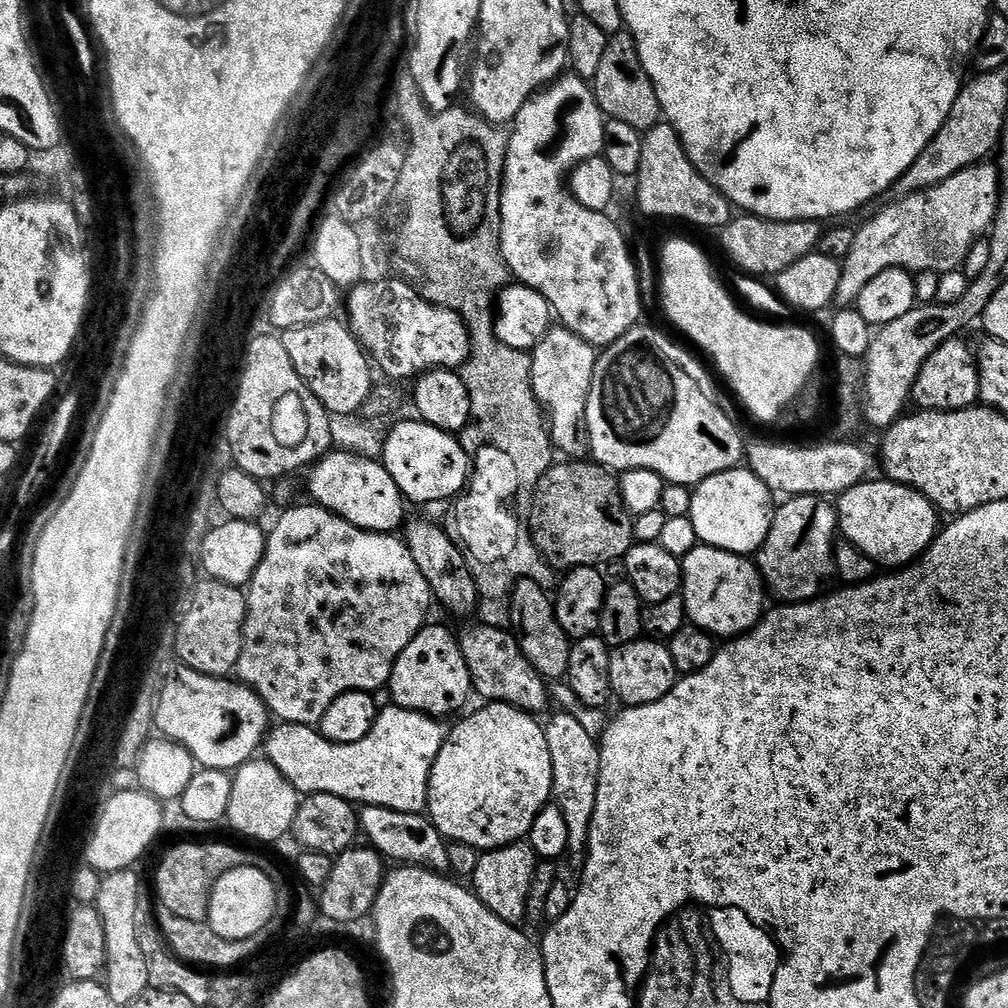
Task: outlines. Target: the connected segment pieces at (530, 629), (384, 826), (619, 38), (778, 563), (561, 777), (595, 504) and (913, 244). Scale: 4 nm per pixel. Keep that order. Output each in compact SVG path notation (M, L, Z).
M517 579L511 585L511 604L512 604L512 621L510 623L511 631L514 633L516 641L520 644L522 654L535 666L544 677L545 681L552 680L563 681L568 675L568 663L570 662L570 637L564 633L562 626L556 617L554 600L549 593L542 590L542 586L536 585L529 580Z
M367 806L361 807L358 815L360 832L368 835L367 843L389 861L397 860L395 863L400 866L423 866L429 872L444 874L449 871L447 869L449 845L427 815L399 813L398 810Z
M627 30L618 31L610 36L594 79L594 91L598 106L609 121L617 119L626 122L627 126L636 128L641 134L661 123L660 103L652 79L642 66L632 33Z
M794 496L783 501L785 504L775 509L772 517L772 525L770 526L770 534L766 538L766 542L758 553L758 571L766 585L767 591L777 596L777 601L787 602L789 604L802 604L805 600L815 600L829 587L828 579L834 576L834 549L838 543L838 517L831 499L822 496Z
M560 712L549 724L546 724L546 742L550 750L552 763L552 800L560 808L560 813L566 818L566 830L570 830L568 852L583 857L588 850L588 835L596 809L598 798L598 782L600 781L600 746L597 737L588 733L588 728L576 716L568 712Z
M595 462L564 463L568 464L553 463L536 484L534 499L530 504L530 509L532 508L530 531L536 549L544 555L545 562L557 570L605 566L604 564L610 563L611 560L623 561L634 543L632 535L634 517L624 504L617 477L609 469Z
M981 162L946 178L944 182L938 182L936 186L893 199L893 204L886 205L873 220L856 228L854 246L842 261L835 303L840 306L855 305L858 294L862 294L862 286L866 286L870 278L878 278L878 274L887 268L906 268L913 274L922 271L943 274L959 269L966 254L970 254L970 246L974 246L996 220L1001 183L1002 177L996 173L992 162Z

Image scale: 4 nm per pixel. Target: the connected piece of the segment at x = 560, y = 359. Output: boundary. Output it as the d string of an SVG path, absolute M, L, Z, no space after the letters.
M553 326L548 333L538 342L538 346L532 349L531 386L533 394L540 402L540 407L546 413L547 423L550 425L551 439L557 453L565 452L565 457L580 458L588 452L588 434L584 427L584 415L586 414L586 402L592 389L592 379L596 369L597 349L581 338L571 329L563 326Z

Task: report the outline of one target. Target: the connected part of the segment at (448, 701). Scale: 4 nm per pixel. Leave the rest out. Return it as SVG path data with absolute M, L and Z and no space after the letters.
M431 624L420 629L410 646L406 646L394 662L386 692L392 695L393 705L435 718L448 718L451 712L458 711L467 702L468 696L473 695L472 675L466 666L459 639L455 635L452 637L450 629Z

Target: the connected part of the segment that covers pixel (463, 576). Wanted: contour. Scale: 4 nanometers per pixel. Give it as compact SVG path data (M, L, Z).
M416 520L410 524L407 525L406 543L414 562L418 562L418 570L422 570L422 578L426 578L426 582L432 587L433 597L439 603L441 600L456 616L475 617L480 607L479 590L461 545L428 520Z

